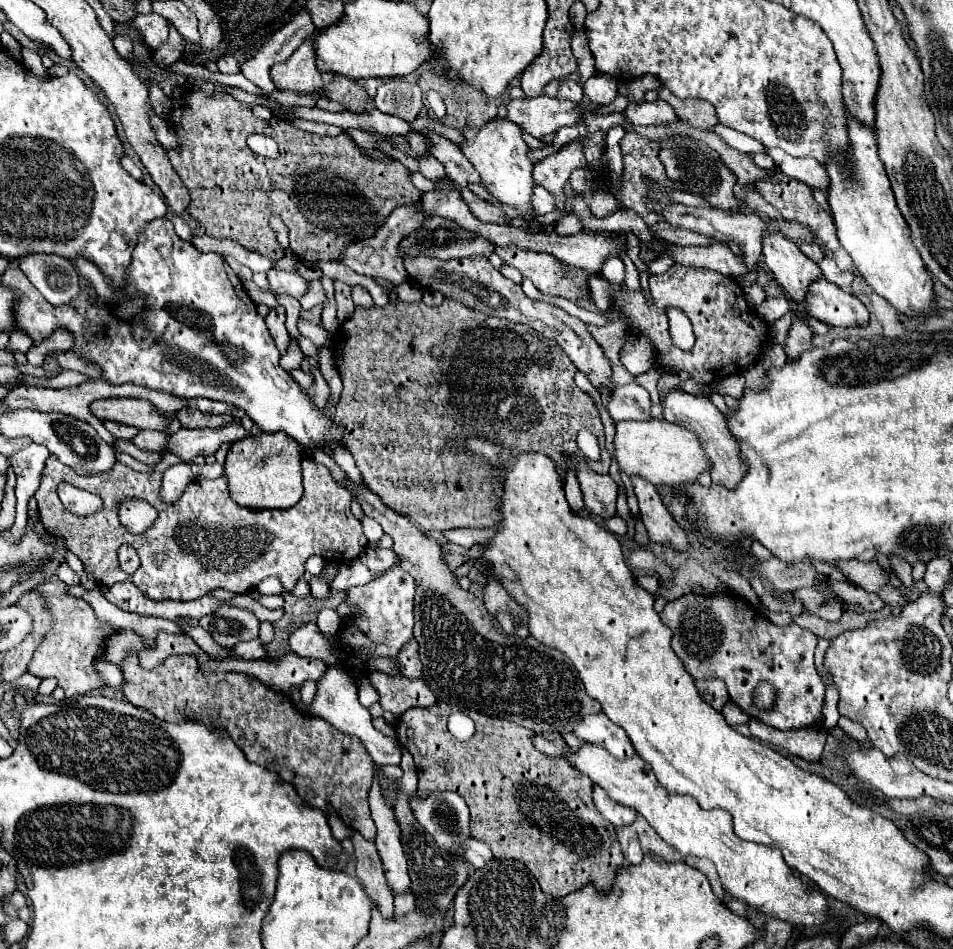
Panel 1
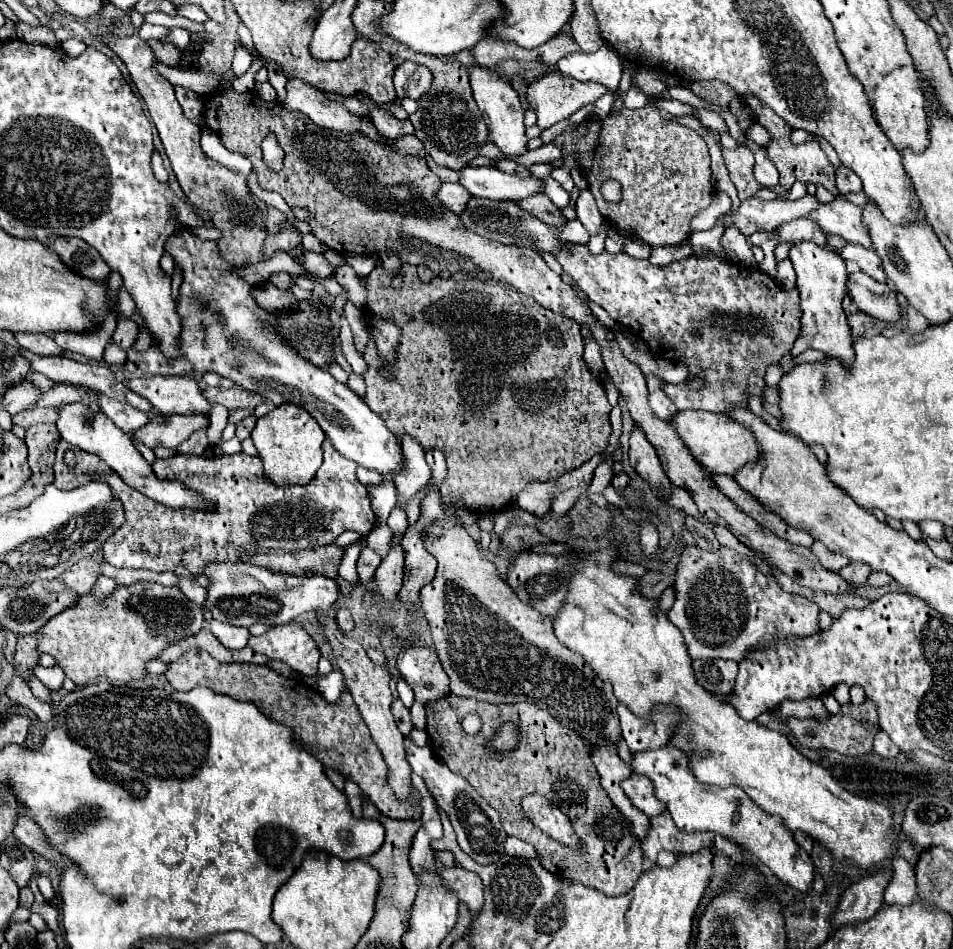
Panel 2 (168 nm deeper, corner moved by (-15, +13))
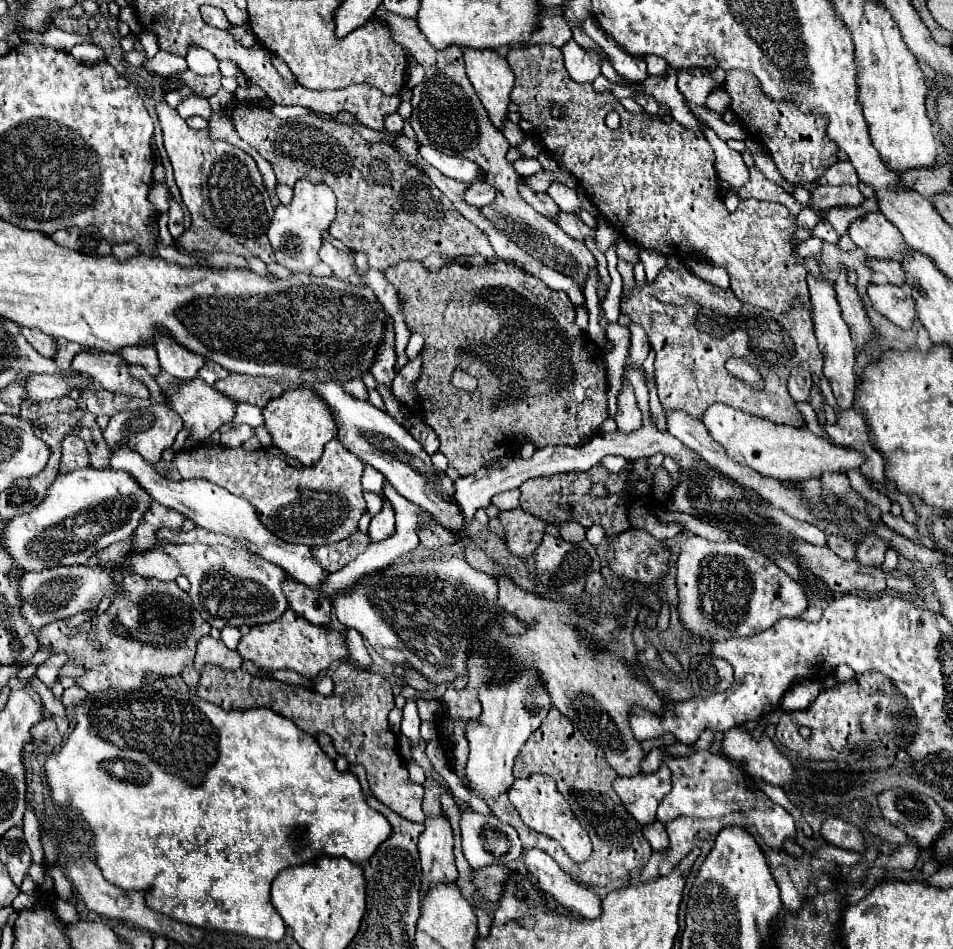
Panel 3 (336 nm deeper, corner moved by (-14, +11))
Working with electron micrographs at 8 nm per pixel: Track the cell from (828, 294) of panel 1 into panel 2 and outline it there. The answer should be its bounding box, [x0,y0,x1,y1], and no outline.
[848,272,900,322]

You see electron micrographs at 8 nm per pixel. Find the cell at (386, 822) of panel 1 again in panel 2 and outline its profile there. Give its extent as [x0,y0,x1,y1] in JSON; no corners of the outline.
[318,614,410,800]

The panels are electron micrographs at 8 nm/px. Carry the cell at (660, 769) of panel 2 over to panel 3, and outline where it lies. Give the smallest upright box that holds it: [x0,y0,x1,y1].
[657,746,797,852]

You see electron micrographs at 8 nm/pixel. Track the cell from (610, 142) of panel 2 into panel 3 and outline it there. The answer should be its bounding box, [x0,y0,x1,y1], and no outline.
[507,44,819,312]

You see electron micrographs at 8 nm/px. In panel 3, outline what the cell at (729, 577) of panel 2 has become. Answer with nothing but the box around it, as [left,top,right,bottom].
[677,536,809,640]

